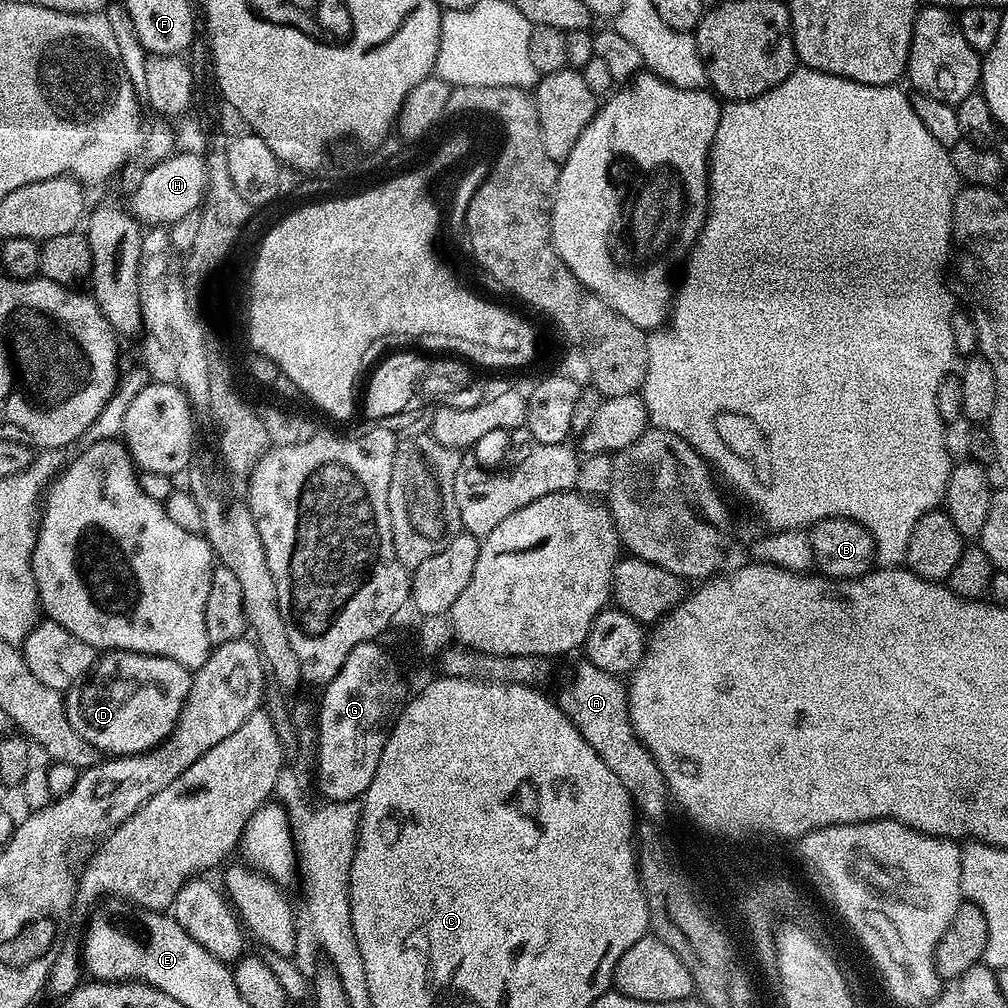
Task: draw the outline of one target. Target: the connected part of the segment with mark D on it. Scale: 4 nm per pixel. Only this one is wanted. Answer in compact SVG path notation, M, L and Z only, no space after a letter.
M108 650L97 659L85 688L67 693L64 709L70 726L101 754L112 758L135 756L151 752L176 729L192 678L189 669L170 658Z

